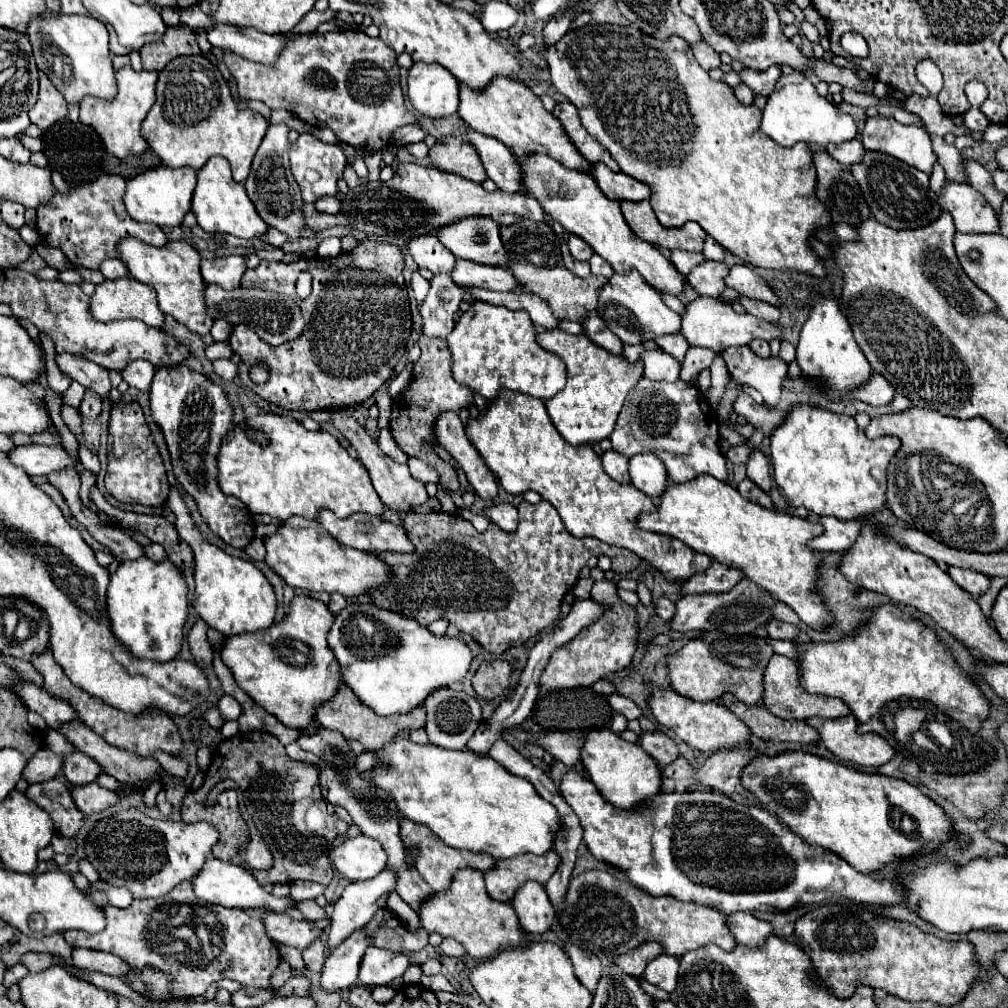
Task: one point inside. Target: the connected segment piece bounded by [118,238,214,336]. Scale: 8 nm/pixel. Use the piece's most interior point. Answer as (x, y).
(173, 271)

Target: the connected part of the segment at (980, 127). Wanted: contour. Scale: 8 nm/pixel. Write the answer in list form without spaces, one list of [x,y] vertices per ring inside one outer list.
[[[972,108],[968,114],[962,116],[962,120],[964,120],[966,126],[968,126],[970,130],[974,130],[974,132],[984,132],[984,130],[988,128],[988,124],[990,124],[978,108]]]

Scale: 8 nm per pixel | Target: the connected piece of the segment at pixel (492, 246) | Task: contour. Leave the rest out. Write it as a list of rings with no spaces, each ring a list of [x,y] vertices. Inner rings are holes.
[[[464,218],[440,228],[436,236],[456,258],[502,268],[508,266],[498,224],[492,218]]]

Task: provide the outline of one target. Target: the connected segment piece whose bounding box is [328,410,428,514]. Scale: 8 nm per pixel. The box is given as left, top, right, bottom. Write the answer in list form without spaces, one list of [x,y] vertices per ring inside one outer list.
[[[328,410],[332,422],[336,424],[336,428],[350,440],[350,444],[356,446],[358,450],[358,460],[366,466],[366,470],[370,472],[370,478],[372,478],[372,484],[376,486],[376,492],[380,494],[382,502],[396,514],[404,514],[404,512],[412,512],[414,506],[420,506],[428,500],[428,494],[426,494],[426,488],[422,482],[414,480],[408,466],[406,464],[396,464],[394,460],[390,460],[380,448],[378,444],[366,434],[366,430],[362,426],[358,426],[358,422],[354,418],[342,418],[340,416],[342,410]]]

